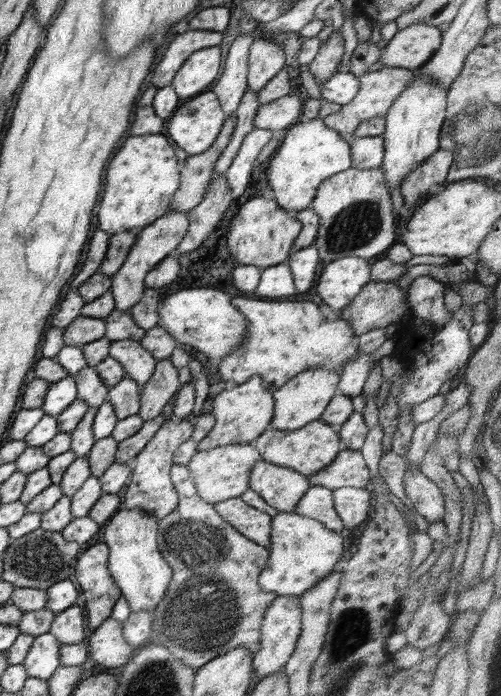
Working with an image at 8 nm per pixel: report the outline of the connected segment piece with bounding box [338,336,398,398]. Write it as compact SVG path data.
M394 336L388 337L382 346L371 353L366 354L360 351L351 361L344 363L339 371L340 392L350 398L362 395L368 372L373 369L373 362L377 362L383 356L394 355L397 346L397 339Z

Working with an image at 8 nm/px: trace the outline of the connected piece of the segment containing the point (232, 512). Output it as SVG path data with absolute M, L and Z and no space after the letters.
M240 497L223 500L216 503L214 508L240 534L263 547L268 548L270 546L272 517L269 514L259 511L257 508L252 508Z

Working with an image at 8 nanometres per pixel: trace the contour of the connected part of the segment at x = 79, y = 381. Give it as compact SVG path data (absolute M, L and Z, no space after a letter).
M86 366L74 376L77 386L77 398L90 408L100 407L108 396L109 387L102 382L95 367Z

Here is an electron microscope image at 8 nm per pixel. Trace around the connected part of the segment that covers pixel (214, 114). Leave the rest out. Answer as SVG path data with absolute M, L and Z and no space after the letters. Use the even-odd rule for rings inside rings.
M206 91L179 106L166 128L176 146L197 156L214 145L226 117L215 92Z

